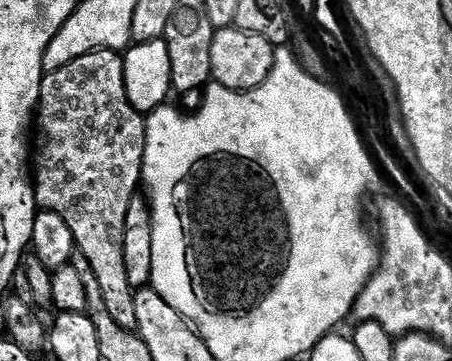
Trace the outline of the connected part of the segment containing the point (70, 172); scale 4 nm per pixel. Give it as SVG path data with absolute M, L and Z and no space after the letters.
M95 50L90 52L86 56L78 56L78 60L70 60L70 64L66 64L66 68L58 68L57 70L45 73L42 84L40 85L40 105L38 107L38 126L40 122L40 130L44 133L44 139L40 142L40 155L35 155L34 158L34 189L36 192L36 205L41 211L49 210L54 212L58 216L62 216L62 220L66 220L66 225L70 227L70 232L74 236L76 241L76 249L79 257L84 257L84 262L88 265L86 268L88 274L94 275L95 279L98 280L99 287L102 290L102 297L106 304L106 311L110 312L110 316L121 326L121 328L135 331L136 329L136 317L134 316L134 300L136 295L134 293L134 287L130 284L130 280L126 280L126 263L122 261L122 236L126 236L126 211L130 208L130 200L137 197L138 191L142 186L142 175L144 172L144 153L146 152L146 128L144 127L146 118L145 115L139 114L135 108L130 104L130 100L126 96L126 76L124 75L124 59L117 51L114 50Z

